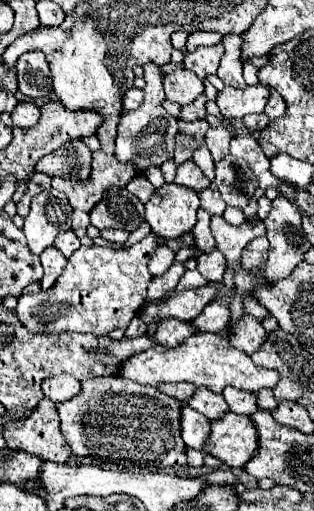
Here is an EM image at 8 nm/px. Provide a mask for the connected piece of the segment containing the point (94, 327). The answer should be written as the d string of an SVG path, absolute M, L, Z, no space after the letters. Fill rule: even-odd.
M148 234L142 242L126 250L80 246L72 258L68 258L64 272L52 288L36 294L22 294L18 298L18 318L32 334L56 334L68 330L104 336L114 328L126 328L146 300L146 286L150 282L146 262L158 248L158 240L156 234Z

